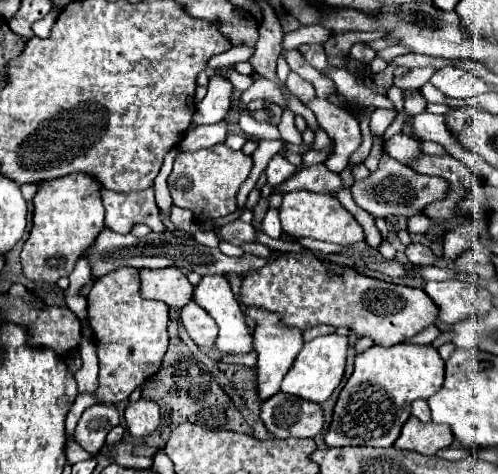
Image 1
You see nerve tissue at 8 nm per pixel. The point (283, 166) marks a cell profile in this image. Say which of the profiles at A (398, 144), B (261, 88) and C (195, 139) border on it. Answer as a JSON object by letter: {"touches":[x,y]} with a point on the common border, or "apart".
{"A":"apart","B":"apart","C":"apart"}

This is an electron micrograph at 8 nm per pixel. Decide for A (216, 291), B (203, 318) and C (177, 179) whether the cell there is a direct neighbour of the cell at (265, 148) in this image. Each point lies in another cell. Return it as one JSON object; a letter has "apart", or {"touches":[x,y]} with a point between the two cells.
{"A":"apart","B":"apart","C":{"touches":[244,181]}}

